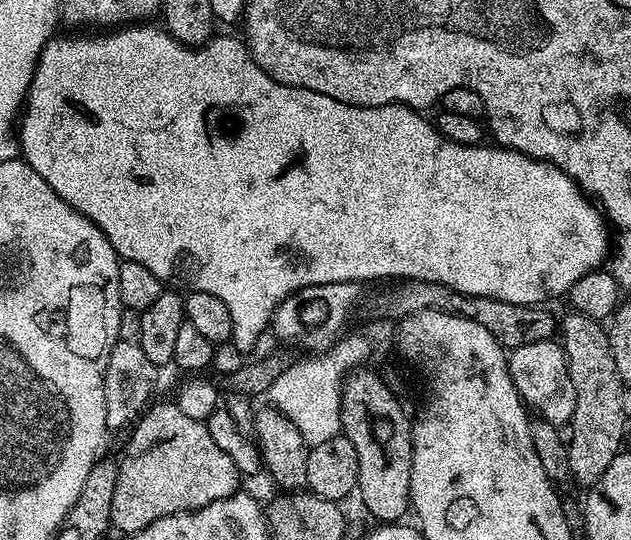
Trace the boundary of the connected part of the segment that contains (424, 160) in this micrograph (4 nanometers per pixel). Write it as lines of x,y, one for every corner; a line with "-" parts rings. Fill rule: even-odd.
125,25
115,29
105,30
103,33
68,33
72,35
57,34
49,39
48,43
42,49
38,57
36,72
32,78
32,84
28,90
28,98
24,100
22,114
18,119
18,151
24,162
62,197
70,206
76,207
78,213
82,213
110,241
110,245
116,250
121,260
129,259
138,261
138,265
146,265
154,277
158,277
161,283
171,285
176,289
187,289
188,291
201,291
202,293
214,293
214,297
219,297
230,309
230,321
234,321
231,342
239,351
245,353
251,352
250,349
260,339
263,331
269,330
272,317
276,313
282,301
286,301
296,292
307,287
317,287
318,285
330,285
331,283
358,283
367,284
367,279
392,279
391,281
420,280
422,282
437,282
438,285
448,286
460,294
476,295
484,298
494,298
502,302
516,303
519,306
526,305
544,305
547,299
556,299
567,296
568,290
578,281
578,277
586,277
588,271
595,271
609,258
610,255
610,237
608,241
609,224
602,214
599,206
589,196
585,195
583,189
579,187
576,181
568,176
565,171
558,169
552,163
544,163
541,159
531,159
529,155
523,155
517,151
512,151
509,147
499,145
481,145
471,147
470,145
458,145
436,130
433,120
423,119
419,110
403,107
400,103
391,103
390,105
378,105
377,107
355,107
342,101
334,101
334,97
326,97
326,93
314,93
310,89
301,87
291,87
285,83
275,83
265,71
254,61
254,57
248,52
247,42
231,39
228,35
217,34
215,37
203,43
200,47
187,47
182,45
176,38
163,26
148,27
152,25

